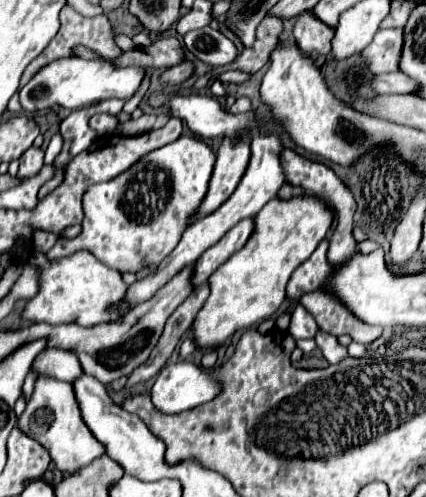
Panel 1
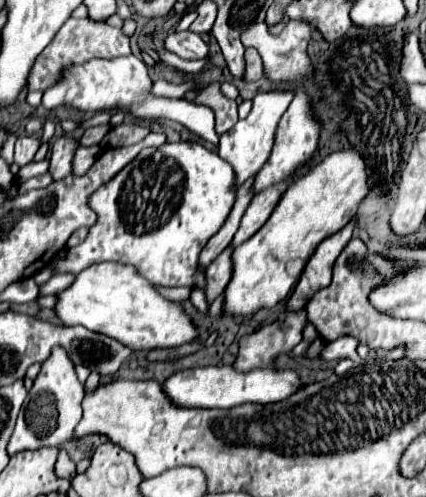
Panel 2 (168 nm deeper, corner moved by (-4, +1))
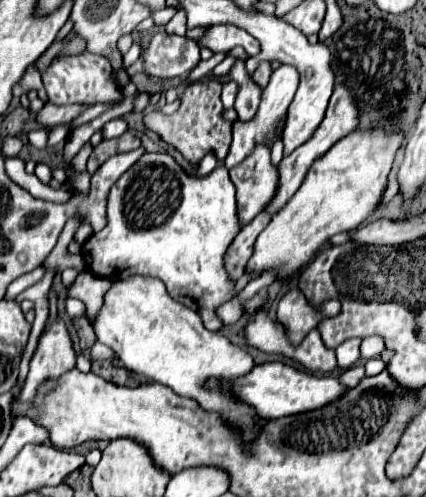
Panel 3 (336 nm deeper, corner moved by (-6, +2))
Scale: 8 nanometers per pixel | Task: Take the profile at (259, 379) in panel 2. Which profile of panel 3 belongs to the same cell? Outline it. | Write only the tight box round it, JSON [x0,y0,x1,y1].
[234,362,346,420]

